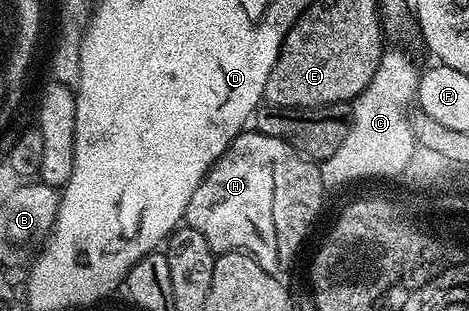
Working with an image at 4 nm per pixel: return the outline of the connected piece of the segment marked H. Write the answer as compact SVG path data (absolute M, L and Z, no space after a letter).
M246 128L235 136L235 140L231 140L231 144L205 173L199 188L195 188L191 196L191 204L187 204L184 221L195 228L195 232L199 232L199 236L203 236L217 254L242 250L244 254L250 254L268 274L280 275L281 269L296 256L301 241L308 236L321 210L321 194L320 172L310 159L275 136L263 136L258 130Z

